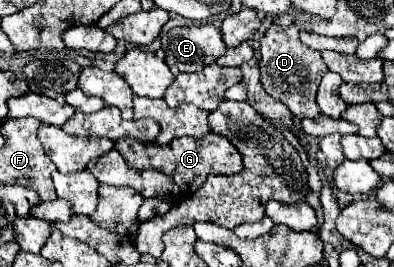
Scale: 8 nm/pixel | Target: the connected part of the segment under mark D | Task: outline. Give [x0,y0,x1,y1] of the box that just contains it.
[261,25,327,119]

